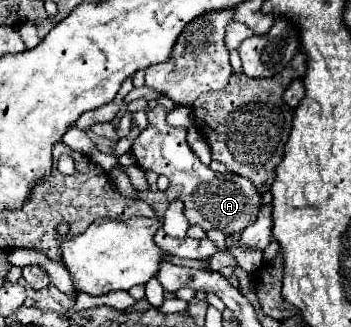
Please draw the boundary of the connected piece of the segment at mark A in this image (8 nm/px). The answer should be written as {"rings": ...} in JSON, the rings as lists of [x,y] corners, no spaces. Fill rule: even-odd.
{"rings":[[[161,105],[147,111],[147,127],[135,139],[131,155],[137,159],[137,165],[141,169],[165,175],[169,179],[169,189],[165,195],[169,201],[181,199],[185,203],[185,215],[191,225],[199,225],[205,231],[219,229],[223,235],[239,235],[257,219],[261,199],[251,181],[235,173],[221,175],[203,165],[187,145],[185,129],[169,125],[167,111]]]}

